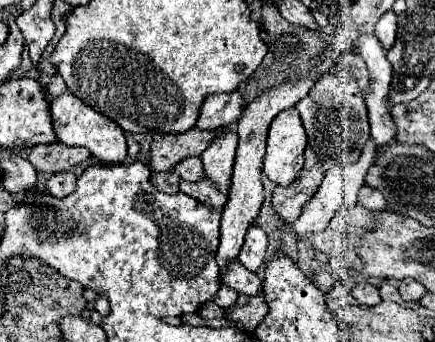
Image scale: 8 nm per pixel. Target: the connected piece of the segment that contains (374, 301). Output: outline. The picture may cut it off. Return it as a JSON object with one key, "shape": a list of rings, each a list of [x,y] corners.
{"shape":[[[358,283],[358,285],[354,285],[352,295],[354,295],[354,299],[360,305],[378,305],[382,301],[380,295],[378,295],[378,287],[372,285],[372,283]]]}

